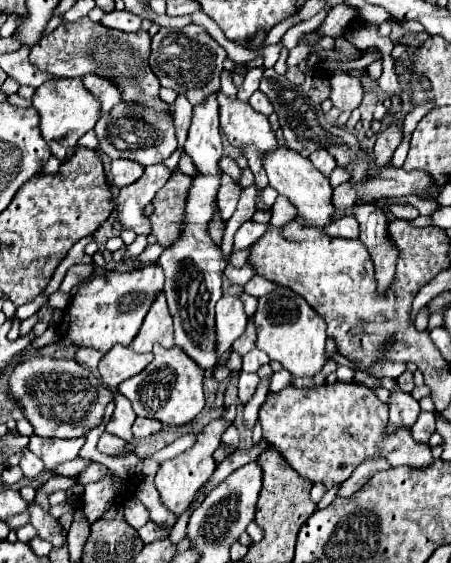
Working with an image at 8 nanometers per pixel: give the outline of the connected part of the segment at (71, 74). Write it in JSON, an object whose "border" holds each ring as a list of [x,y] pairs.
{"border":[[[83,16],[71,24],[59,24],[59,28],[55,28],[49,36],[41,38],[31,48],[29,60],[39,70],[51,72],[59,78],[83,78],[85,74],[105,76],[119,86],[125,102],[165,110],[169,108],[169,104],[161,102],[159,98],[159,80],[149,68],[149,46],[151,36],[143,30],[125,34],[105,28],[99,22],[91,22],[87,16]]]}

